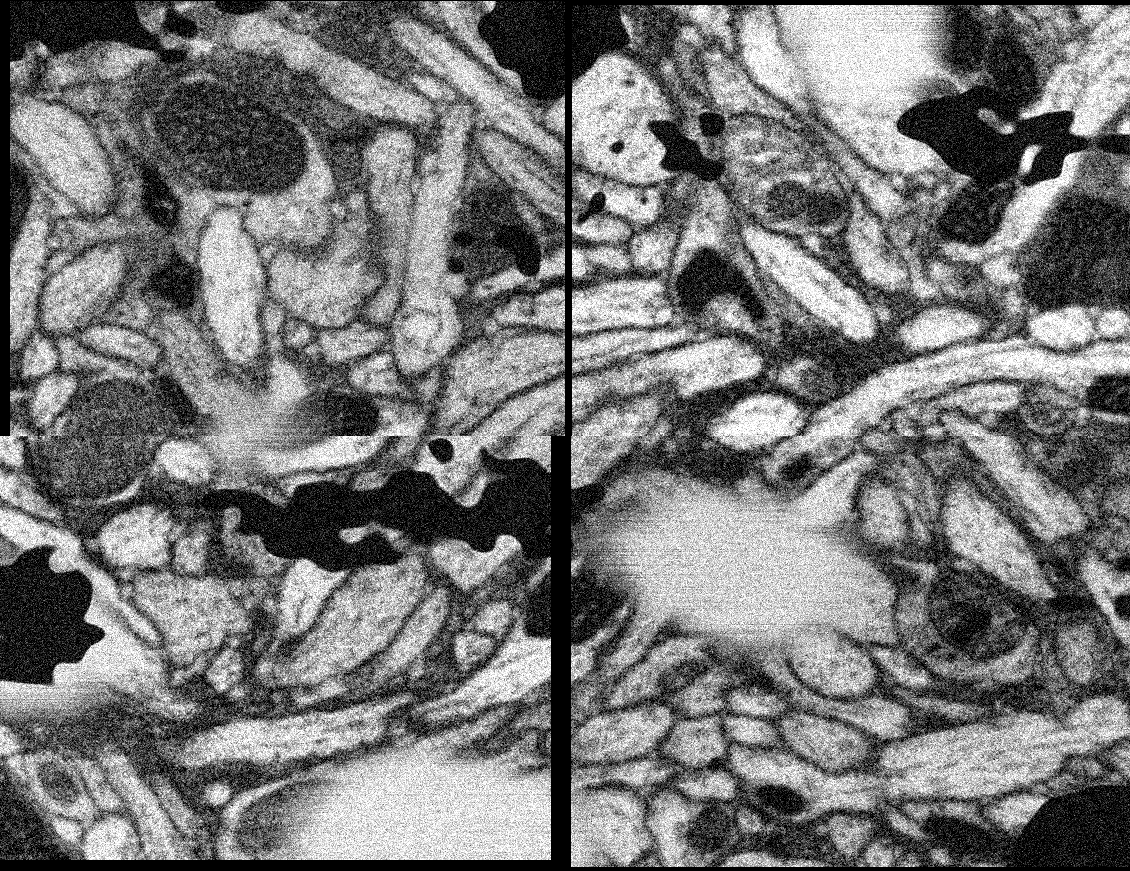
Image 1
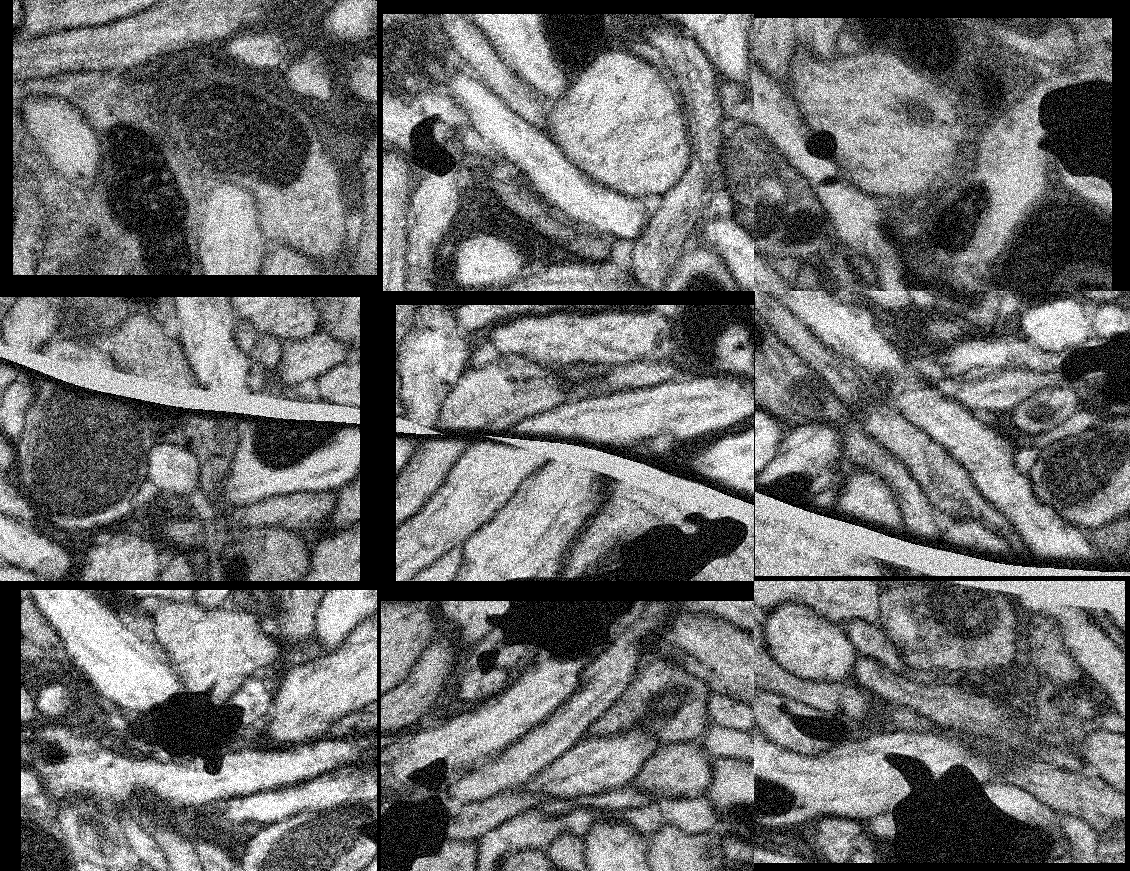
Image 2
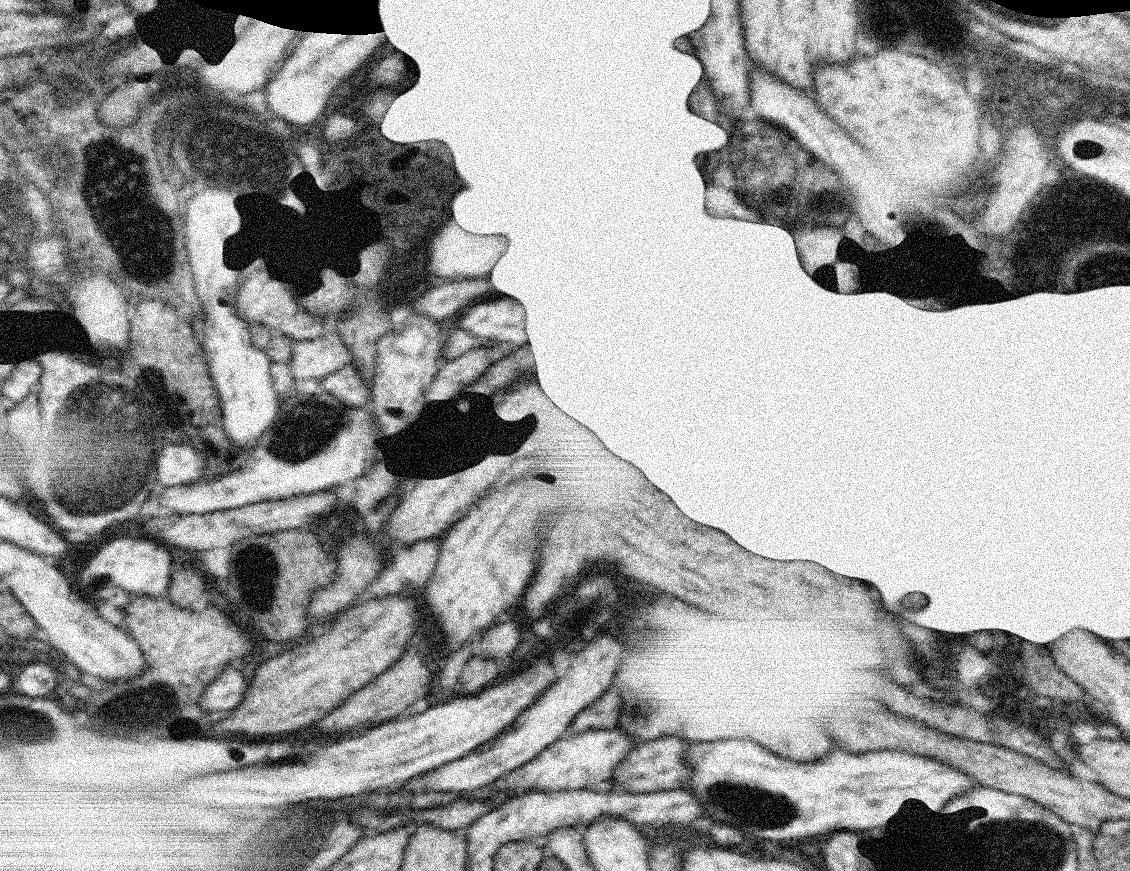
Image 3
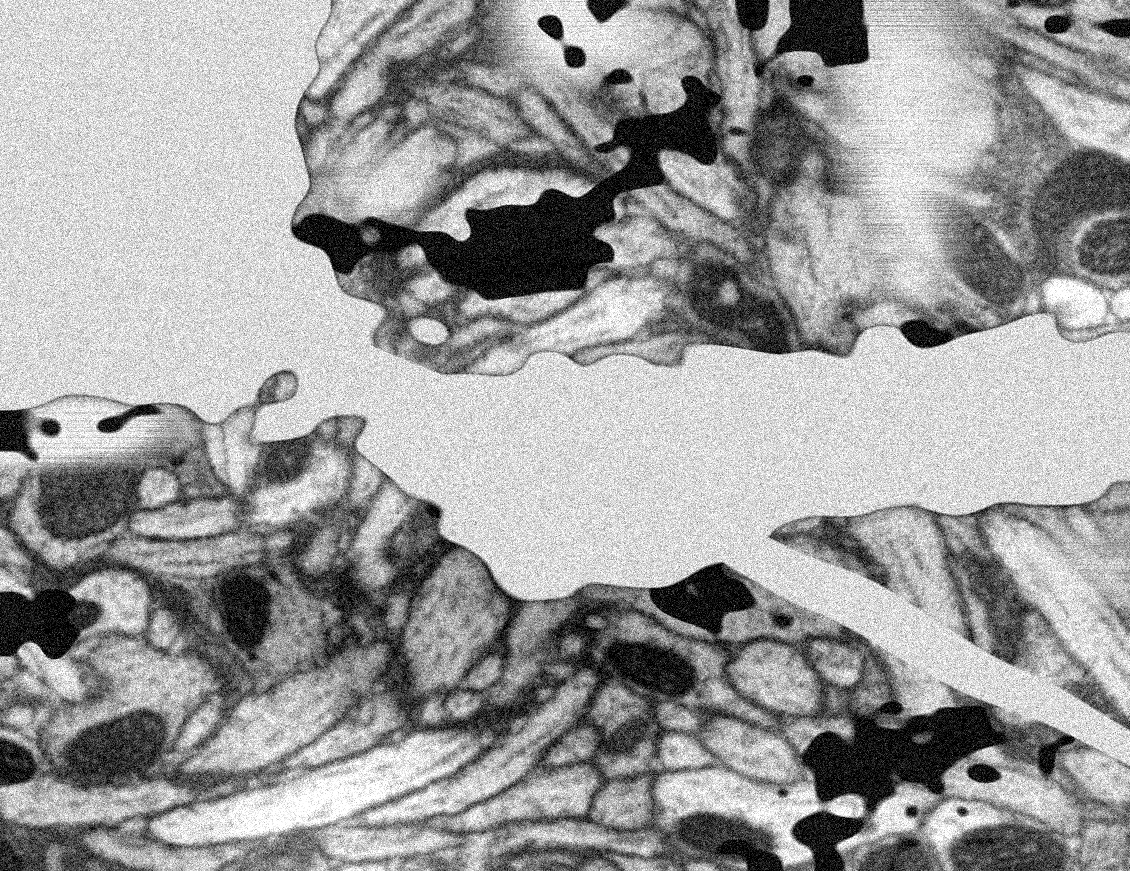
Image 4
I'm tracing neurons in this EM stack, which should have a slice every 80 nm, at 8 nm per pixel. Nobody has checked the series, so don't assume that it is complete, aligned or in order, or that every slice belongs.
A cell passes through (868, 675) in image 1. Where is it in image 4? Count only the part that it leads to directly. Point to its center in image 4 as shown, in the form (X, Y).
(772, 675)

